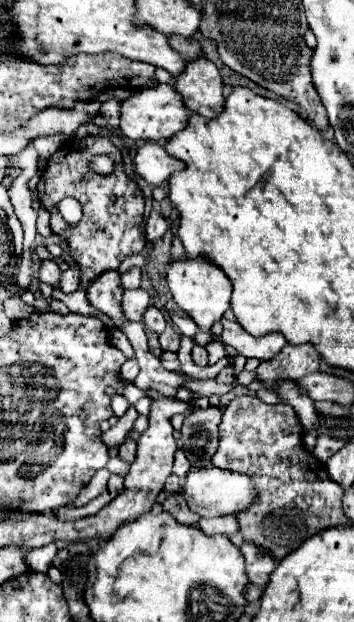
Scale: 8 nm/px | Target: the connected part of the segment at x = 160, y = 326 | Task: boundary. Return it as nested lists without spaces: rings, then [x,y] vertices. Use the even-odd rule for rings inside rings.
[[[150,306],[150,308],[146,308],[146,312],[144,312],[144,318],[142,318],[142,324],[144,324],[146,328],[154,330],[156,334],[162,334],[162,332],[164,332],[164,328],[166,328],[166,320],[164,320],[162,312],[160,312],[156,306]]]

